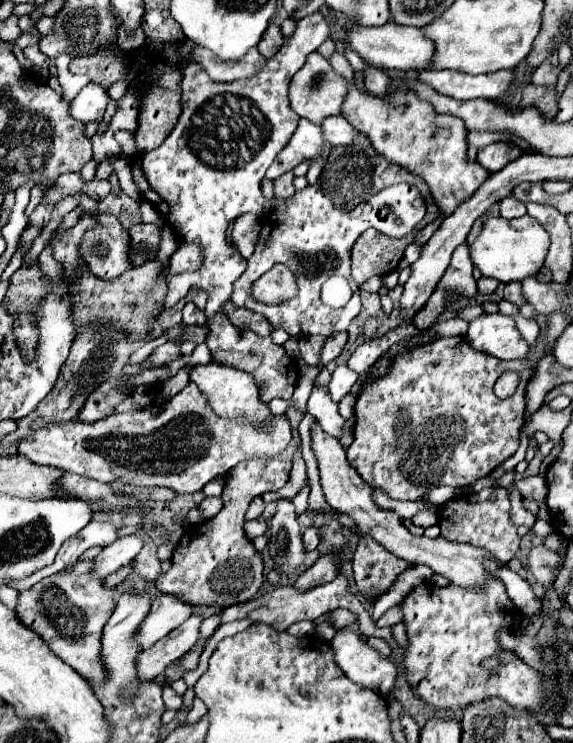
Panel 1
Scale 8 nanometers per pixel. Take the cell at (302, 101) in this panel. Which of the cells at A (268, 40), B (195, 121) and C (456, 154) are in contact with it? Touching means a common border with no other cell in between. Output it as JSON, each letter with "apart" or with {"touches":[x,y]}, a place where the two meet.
{"A":"apart","B":{"touches":[290,83]},"C":{"touches":[345,79]}}

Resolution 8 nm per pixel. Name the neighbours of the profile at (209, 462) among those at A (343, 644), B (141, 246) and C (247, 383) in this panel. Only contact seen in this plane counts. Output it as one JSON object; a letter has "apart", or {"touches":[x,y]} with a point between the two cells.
{"A":"apart","B":"apart","C":{"touches":[226,416]}}

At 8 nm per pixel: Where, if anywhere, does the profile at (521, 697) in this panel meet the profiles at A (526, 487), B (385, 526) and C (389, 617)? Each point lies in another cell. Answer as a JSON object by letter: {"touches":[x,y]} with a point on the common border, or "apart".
{"A":"apart","B":{"touches":[470,587]},"C":{"touches":[402,611]}}

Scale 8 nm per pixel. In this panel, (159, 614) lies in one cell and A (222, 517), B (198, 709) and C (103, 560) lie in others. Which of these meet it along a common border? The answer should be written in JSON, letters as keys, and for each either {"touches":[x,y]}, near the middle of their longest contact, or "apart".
{"A":{"touches":[180,598]},"B":"apart","C":"apart"}

